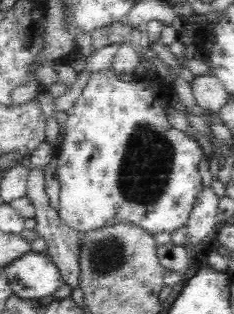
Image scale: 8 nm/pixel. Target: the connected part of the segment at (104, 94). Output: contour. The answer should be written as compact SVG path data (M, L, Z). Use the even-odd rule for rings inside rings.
M112 65L102 66L101 69L89 69L89 73L86 74L85 87L82 89L81 95L75 99L75 103L66 111L67 118L59 129L61 143L57 146L59 161L56 173L60 183L58 214L63 223L77 232L85 229L95 229L99 225L109 225L110 222L117 221L117 219L119 221L135 221L137 225L143 225L145 229L151 229L153 233L173 232L186 225L196 197L203 189L201 175L199 174L199 163L201 163L201 158L204 155L203 148L195 137L191 137L181 129L176 129L173 127L173 123L169 121L169 111L171 111L169 100L172 94L171 84L158 76L151 75L136 78L132 81L122 81L119 80L119 75Z

